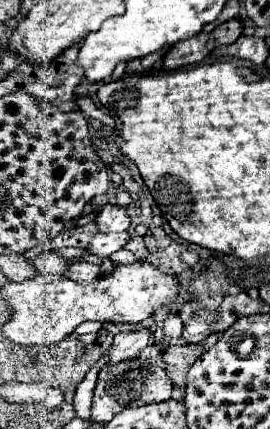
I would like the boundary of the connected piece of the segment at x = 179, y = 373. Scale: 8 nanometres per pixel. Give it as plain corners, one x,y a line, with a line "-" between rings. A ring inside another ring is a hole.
211,334
207,336
203,342
199,344
185,344
185,346
171,346
163,352
163,362
165,362
165,372
169,376
169,380
183,388
185,386
185,374
189,370
189,366
205,352
209,350
215,342
219,340
219,334

